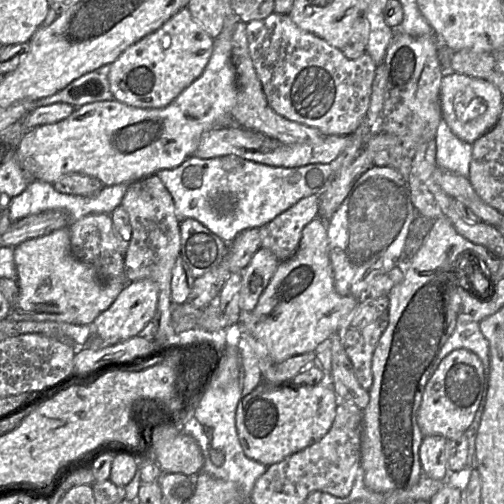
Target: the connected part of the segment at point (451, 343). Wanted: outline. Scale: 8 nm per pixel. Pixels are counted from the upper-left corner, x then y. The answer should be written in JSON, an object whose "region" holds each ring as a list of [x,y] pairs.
{"region":[[[469,322],[456,326],[433,363],[432,375],[448,354],[453,350],[462,348],[475,353],[481,359],[488,382],[488,372],[490,369],[489,343],[480,330],[479,322]]]}

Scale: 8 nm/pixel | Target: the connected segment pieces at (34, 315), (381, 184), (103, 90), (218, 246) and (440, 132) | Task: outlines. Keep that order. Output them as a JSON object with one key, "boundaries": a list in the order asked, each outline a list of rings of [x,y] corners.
{"boundaries":[[[[68,226],[17,245],[14,248],[14,261],[18,273],[19,298],[8,317],[14,322],[53,321],[91,325],[128,284],[128,281],[103,280],[91,265],[75,257]]],[[[373,166],[366,171],[354,183],[339,209],[327,222],[329,256],[336,292],[359,301],[369,298],[366,297],[366,290],[370,282],[398,266],[409,228],[417,213],[412,203],[409,184],[395,168]]],[[[106,64],[84,74],[56,94],[36,101],[34,108],[59,102],[78,108],[88,103],[115,99],[110,89],[110,68],[111,64]]],[[[195,219],[180,223],[180,256],[197,279],[218,266],[228,253],[228,244]]],[[[442,118],[436,131],[437,167],[469,177],[472,144],[456,137]]]]}

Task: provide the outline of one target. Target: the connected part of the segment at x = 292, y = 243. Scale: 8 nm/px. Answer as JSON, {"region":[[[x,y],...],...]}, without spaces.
{"region":[[[311,195],[259,228],[261,248],[268,249],[280,263],[296,254],[304,228],[319,216],[319,195]]]}

